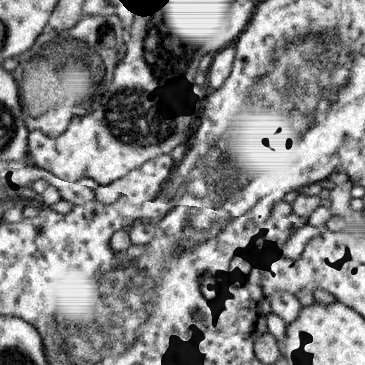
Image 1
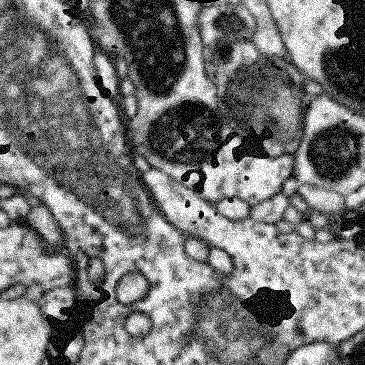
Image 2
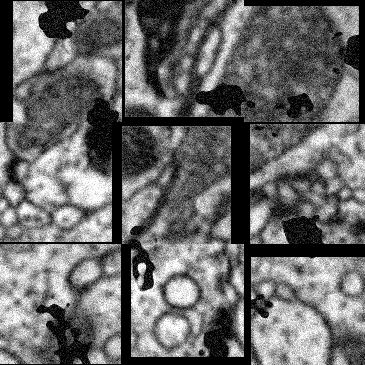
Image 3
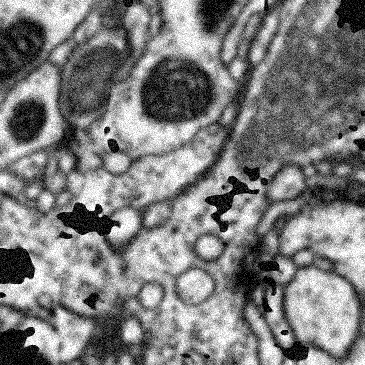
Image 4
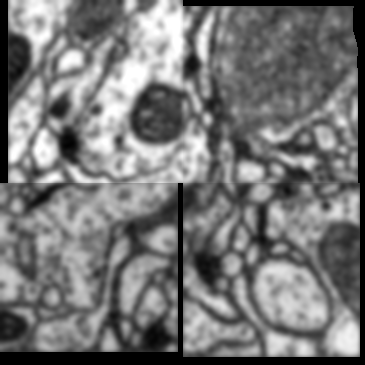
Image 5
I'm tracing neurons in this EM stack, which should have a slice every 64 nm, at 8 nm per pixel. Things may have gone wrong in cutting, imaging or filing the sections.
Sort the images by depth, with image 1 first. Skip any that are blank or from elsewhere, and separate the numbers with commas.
1, 2, 3, 4, 5

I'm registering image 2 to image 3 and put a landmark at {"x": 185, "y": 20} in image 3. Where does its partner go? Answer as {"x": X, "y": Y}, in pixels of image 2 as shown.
{"x": 130, "y": 42}

